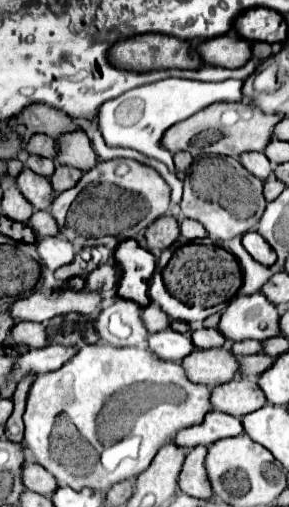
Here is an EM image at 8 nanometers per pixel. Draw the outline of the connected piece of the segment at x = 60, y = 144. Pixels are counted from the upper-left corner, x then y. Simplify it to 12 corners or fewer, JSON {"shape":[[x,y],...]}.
{"shape":[[67,133],[55,159],[91,171],[99,159],[87,133]]}

